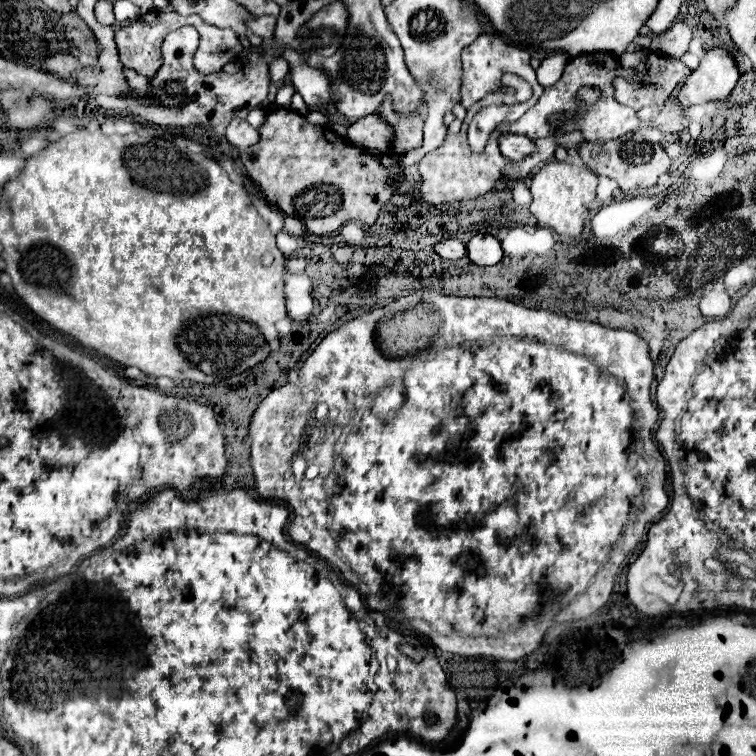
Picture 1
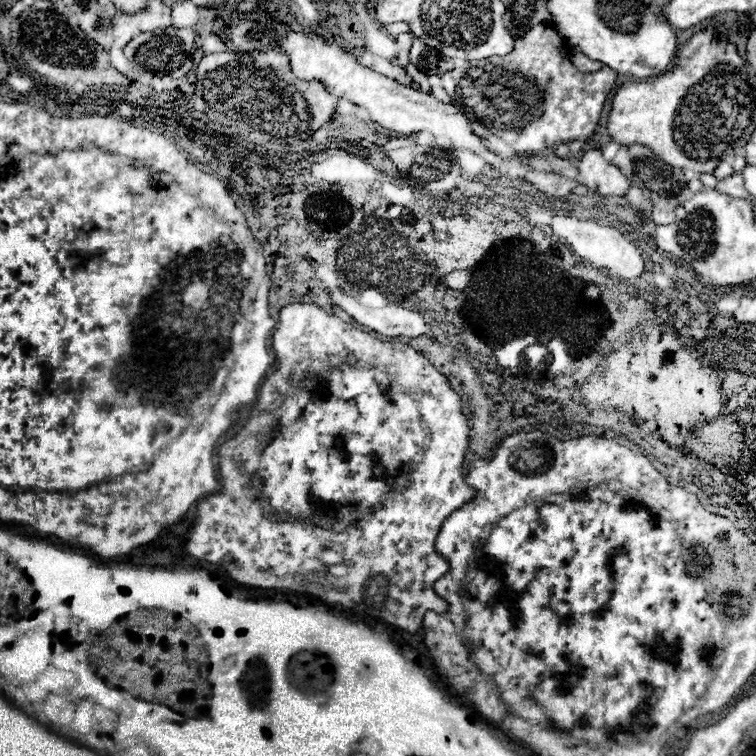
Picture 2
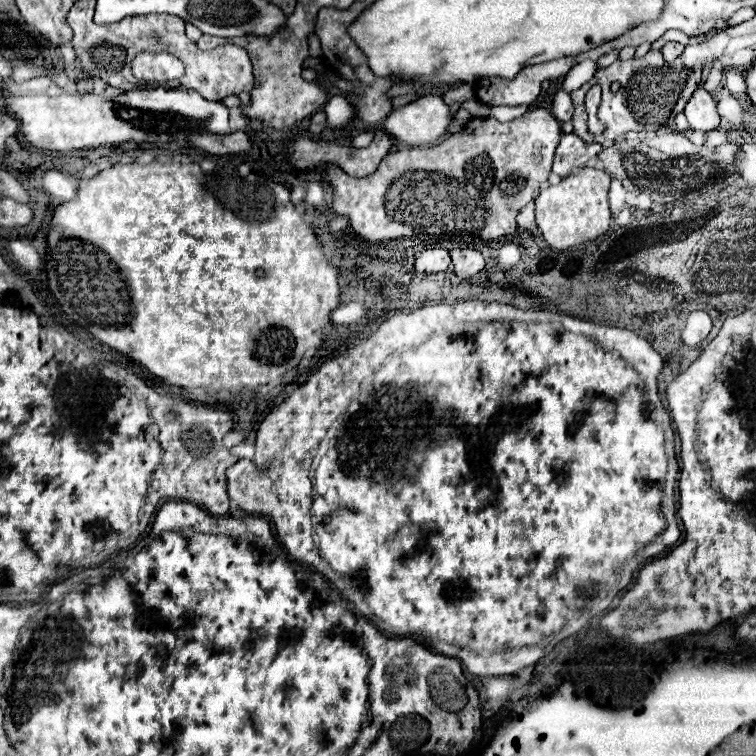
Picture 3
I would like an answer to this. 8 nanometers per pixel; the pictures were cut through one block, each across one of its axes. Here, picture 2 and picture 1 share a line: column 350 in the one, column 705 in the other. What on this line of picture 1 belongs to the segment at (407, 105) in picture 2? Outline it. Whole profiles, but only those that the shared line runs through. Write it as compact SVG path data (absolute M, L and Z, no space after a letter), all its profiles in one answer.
M722 48L708 50L696 70L690 72L680 88L678 100L682 106L694 106L702 102L726 100L734 90L740 72L730 54Z

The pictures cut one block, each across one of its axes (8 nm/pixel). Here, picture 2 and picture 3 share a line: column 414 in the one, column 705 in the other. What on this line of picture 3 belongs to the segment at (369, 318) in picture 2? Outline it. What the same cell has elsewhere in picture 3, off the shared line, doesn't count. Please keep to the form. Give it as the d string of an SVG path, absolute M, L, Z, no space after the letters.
M696 310L688 316L686 326L682 330L682 342L686 346L698 346L710 332L712 328L712 320L704 310Z

